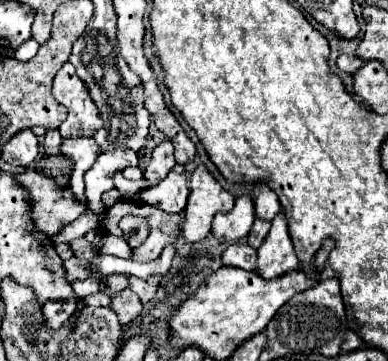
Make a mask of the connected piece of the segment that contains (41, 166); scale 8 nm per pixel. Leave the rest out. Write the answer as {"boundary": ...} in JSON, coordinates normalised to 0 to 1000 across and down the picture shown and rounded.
{"boundary":[[[139,429],[139,435],[119,435],[119,440],[103,440],[93,446],[93,474],[129,490],[129,485],[155,485],[165,479],[170,490],[186,485],[186,452],[170,429]]]}

